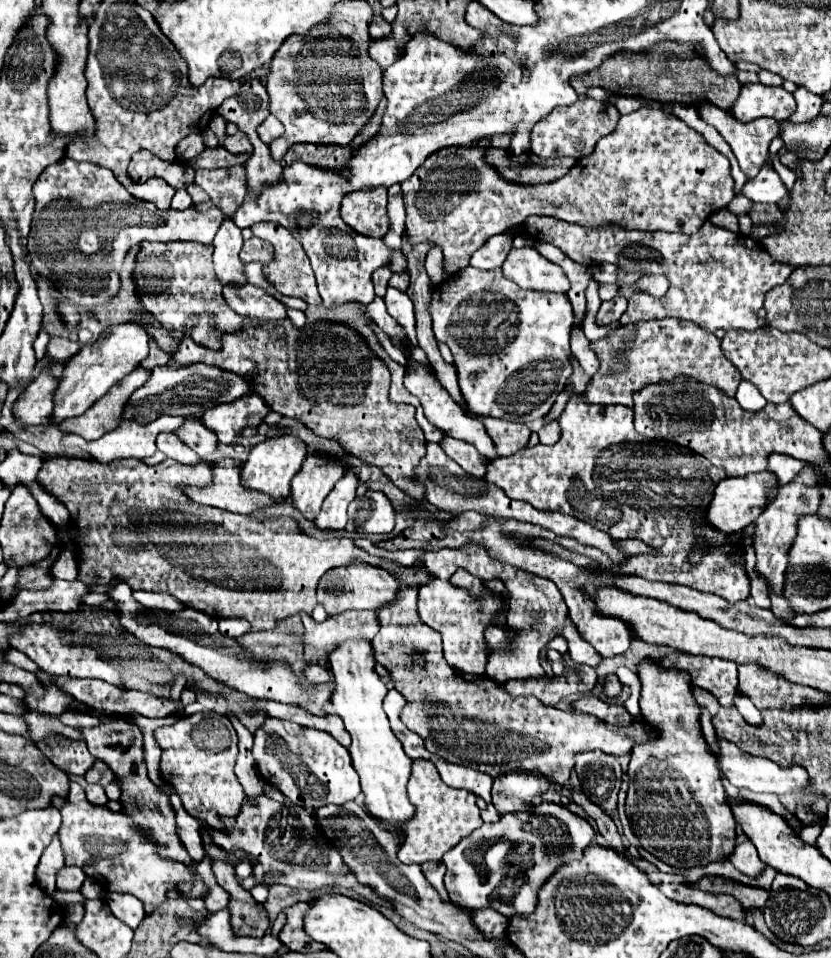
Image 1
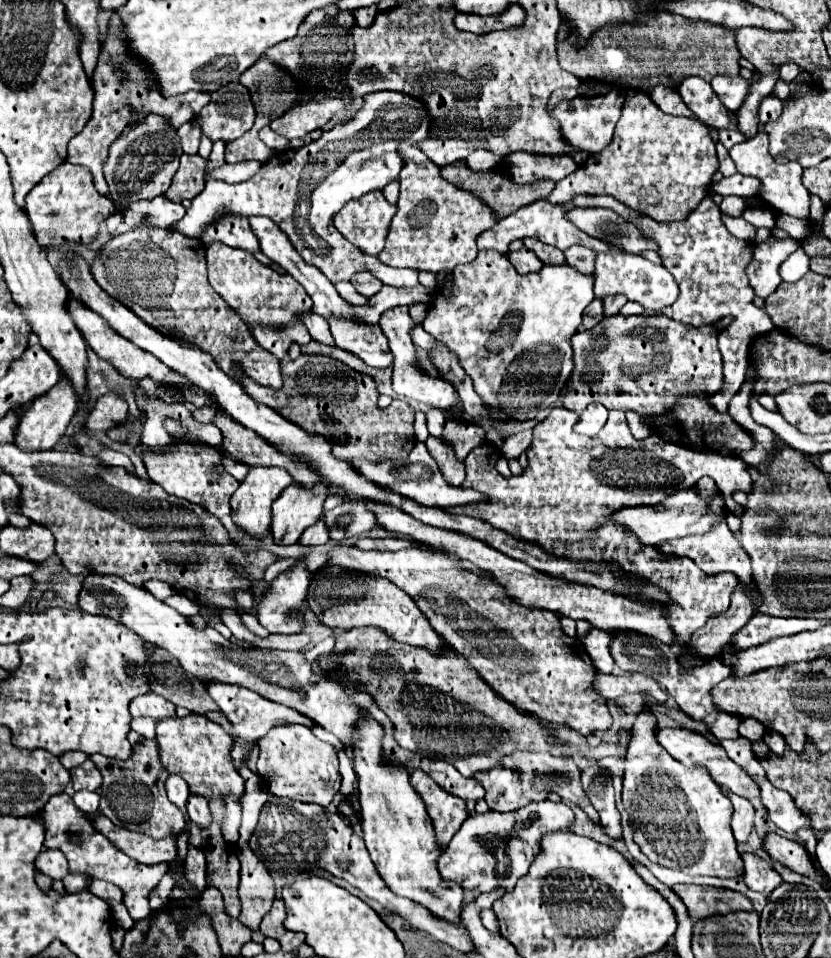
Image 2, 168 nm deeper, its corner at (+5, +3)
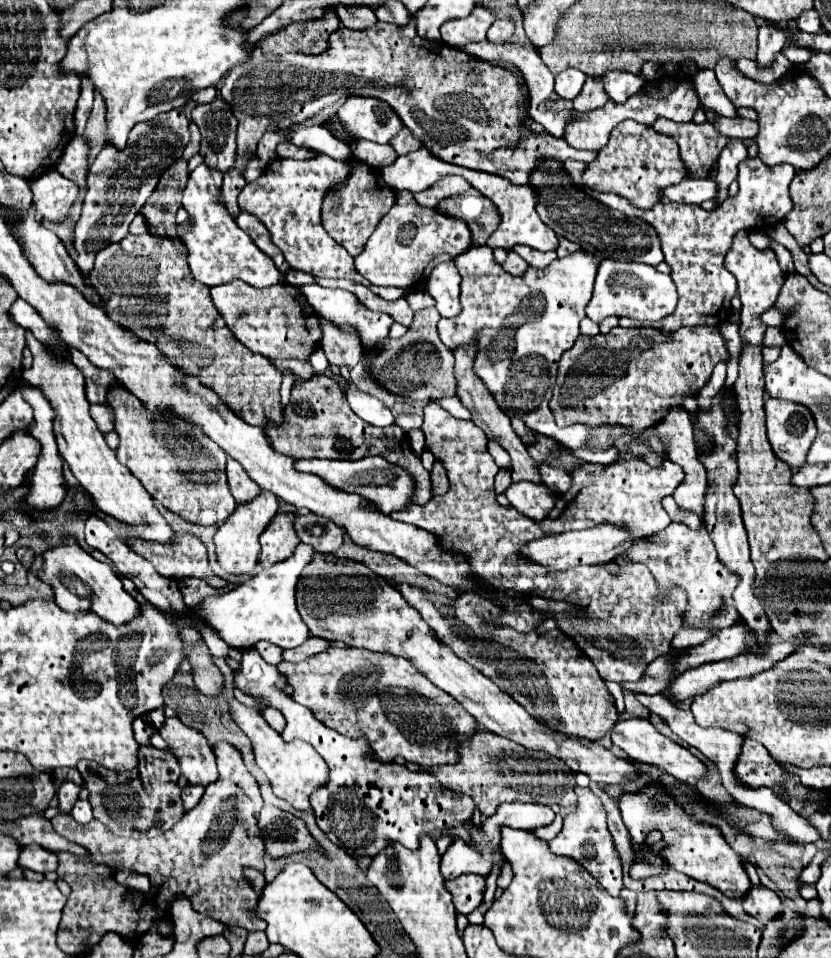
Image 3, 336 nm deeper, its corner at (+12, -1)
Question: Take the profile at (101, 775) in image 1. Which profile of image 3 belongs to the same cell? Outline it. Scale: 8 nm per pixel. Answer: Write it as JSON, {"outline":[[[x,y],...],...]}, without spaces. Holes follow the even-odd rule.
{"outline":[[[65,780],[59,786],[57,796],[59,796],[59,806],[61,806],[63,814],[69,814],[69,810],[73,808],[73,804],[79,800],[79,792],[81,790],[83,790],[83,784],[75,784],[75,782],[69,782],[69,780]]]}

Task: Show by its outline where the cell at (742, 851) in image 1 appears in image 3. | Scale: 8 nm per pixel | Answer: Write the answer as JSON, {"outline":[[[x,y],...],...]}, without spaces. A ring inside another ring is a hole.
{"outline":[[[757,884],[751,890],[747,890],[747,894],[743,896],[743,908],[745,912],[757,916],[763,924],[767,924],[771,918],[783,912],[781,898],[777,896],[777,892],[765,888],[763,884]]]}

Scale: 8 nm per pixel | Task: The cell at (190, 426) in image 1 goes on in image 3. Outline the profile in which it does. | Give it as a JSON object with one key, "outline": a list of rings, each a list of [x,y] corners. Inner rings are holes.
{"outline":[[[233,460],[227,462],[226,475],[231,494],[235,496],[237,504],[249,502],[251,498],[255,498],[261,492],[259,486],[255,482],[251,482],[251,478],[245,474],[245,470],[241,470],[241,466],[237,466],[237,462],[233,462]]]}

